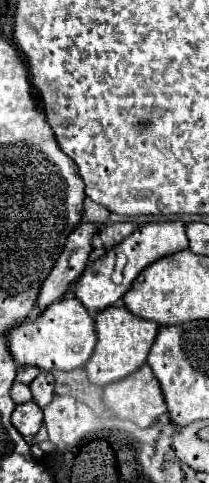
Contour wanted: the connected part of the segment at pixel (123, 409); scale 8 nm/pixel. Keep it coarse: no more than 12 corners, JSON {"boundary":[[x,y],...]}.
{"boundary":[[150,365],[104,387],[120,419],[150,427],[166,413]]}

